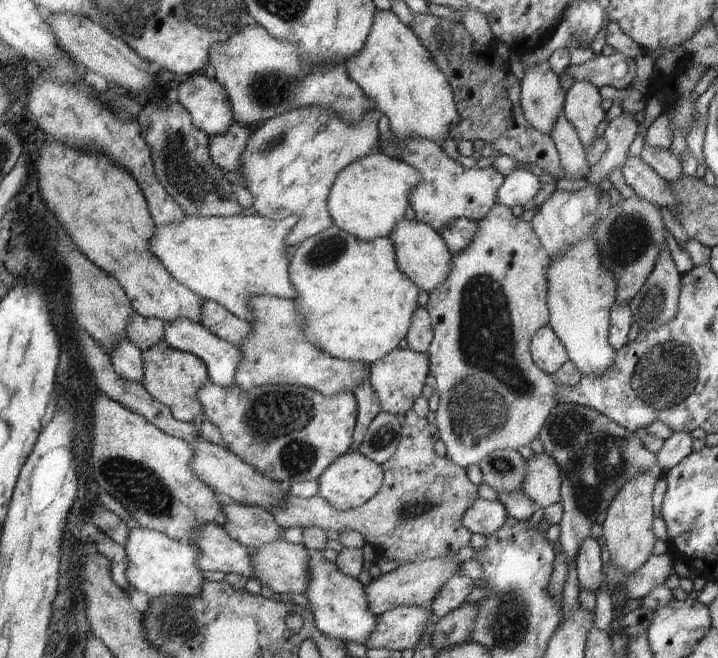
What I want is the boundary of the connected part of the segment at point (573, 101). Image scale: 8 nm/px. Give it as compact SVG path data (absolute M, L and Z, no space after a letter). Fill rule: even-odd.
M588 80L573 82L566 93L564 116L578 134L585 154L593 146L596 135L601 130L608 112L602 109L599 88Z

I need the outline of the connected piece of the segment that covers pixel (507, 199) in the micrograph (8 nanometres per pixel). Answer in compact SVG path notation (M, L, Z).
M515 170L505 177L505 182L496 192L496 202L512 209L514 206L524 206L533 200L542 183L537 172Z

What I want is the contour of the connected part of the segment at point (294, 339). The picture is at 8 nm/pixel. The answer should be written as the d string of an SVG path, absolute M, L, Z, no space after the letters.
M252 296L248 304L250 312L254 312L254 322L249 322L254 332L237 346L242 352L242 360L234 374L234 383L242 390L274 384L294 385L316 390L322 396L334 396L340 392L352 392L352 388L358 388L358 384L370 379L370 363L328 356L328 352L322 352L322 348L316 348L316 344L306 340L302 334L304 320L300 318L294 300Z

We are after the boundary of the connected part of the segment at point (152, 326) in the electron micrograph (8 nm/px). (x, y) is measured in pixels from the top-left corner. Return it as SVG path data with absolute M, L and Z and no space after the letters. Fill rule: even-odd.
M137 313L130 316L126 334L128 339L138 346L140 351L148 350L152 346L156 346L160 340L164 340L164 324L156 318L144 318Z

